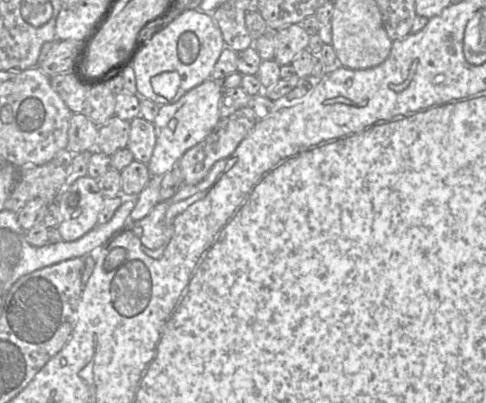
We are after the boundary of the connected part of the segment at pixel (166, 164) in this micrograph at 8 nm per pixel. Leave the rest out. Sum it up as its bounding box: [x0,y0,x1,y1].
[147,78,222,177]

